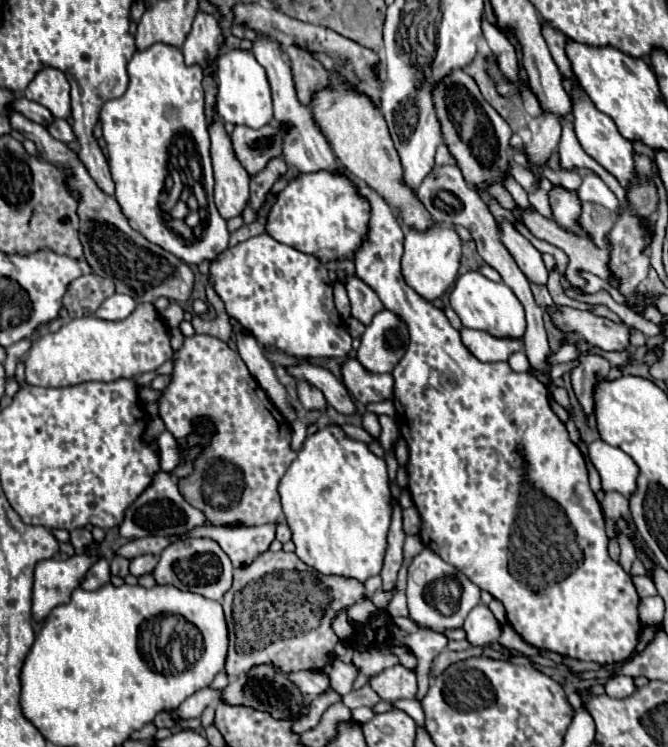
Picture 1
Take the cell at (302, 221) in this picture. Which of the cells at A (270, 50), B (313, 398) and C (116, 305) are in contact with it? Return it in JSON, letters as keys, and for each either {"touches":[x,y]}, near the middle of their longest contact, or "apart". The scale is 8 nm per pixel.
{"A":{"touches":[318,171]},"B":"apart","C":"apart"}

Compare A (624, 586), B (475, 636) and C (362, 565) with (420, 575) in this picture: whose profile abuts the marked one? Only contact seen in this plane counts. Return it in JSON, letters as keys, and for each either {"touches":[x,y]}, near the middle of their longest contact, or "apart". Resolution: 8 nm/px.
{"A":{"touches":[454,566]},"B":{"touches":[468,613]},"C":"apart"}

